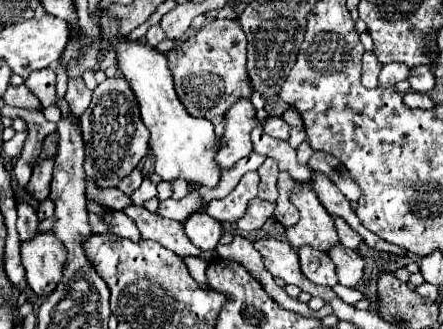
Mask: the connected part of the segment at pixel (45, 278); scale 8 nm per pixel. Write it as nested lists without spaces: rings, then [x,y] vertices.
[[[37,233],[31,241],[21,243],[21,259],[25,277],[33,293],[45,297],[53,293],[61,281],[61,269],[65,263],[65,249],[53,233]]]

